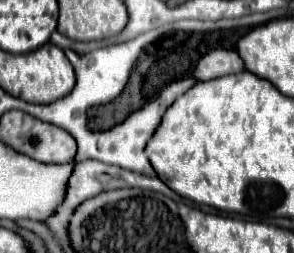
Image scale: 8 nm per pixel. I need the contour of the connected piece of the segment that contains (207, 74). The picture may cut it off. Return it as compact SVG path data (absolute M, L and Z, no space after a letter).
M217 48L217 50L207 52L199 60L193 76L197 80L213 80L213 78L221 78L221 76L227 76L227 74L239 74L239 72L245 72L245 70L247 70L245 62L237 54L237 50Z

